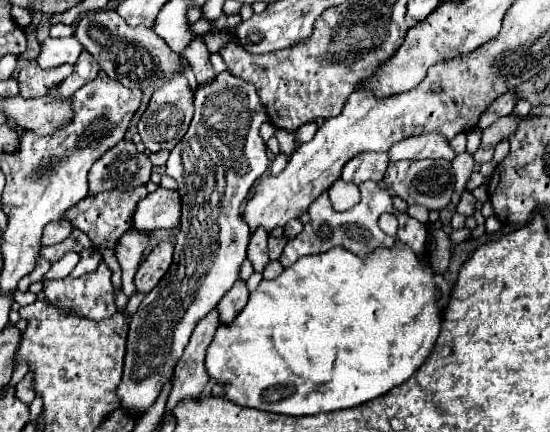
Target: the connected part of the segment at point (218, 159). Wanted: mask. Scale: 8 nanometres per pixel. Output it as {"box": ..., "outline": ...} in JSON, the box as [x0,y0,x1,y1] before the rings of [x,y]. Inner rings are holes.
{"box":[117,72,269,416],"outline":[[[221,72],[209,86],[199,86],[195,94],[195,116],[191,120],[191,126],[181,144],[171,150],[171,156],[167,160],[167,174],[177,180],[179,194],[183,200],[183,214],[175,240],[173,266],[169,268],[165,278],[161,278],[161,282],[143,298],[141,306],[131,318],[125,372],[117,388],[121,408],[129,410],[129,414],[141,416],[157,400],[163,384],[173,376],[173,368],[181,358],[193,328],[203,316],[207,316],[217,306],[217,302],[233,288],[237,280],[239,266],[247,258],[249,242],[249,228],[241,218],[241,206],[249,196],[249,190],[255,180],[263,176],[269,166],[267,148],[263,138],[259,136],[259,126],[263,122],[267,122],[267,114],[253,86],[229,72]]]}

